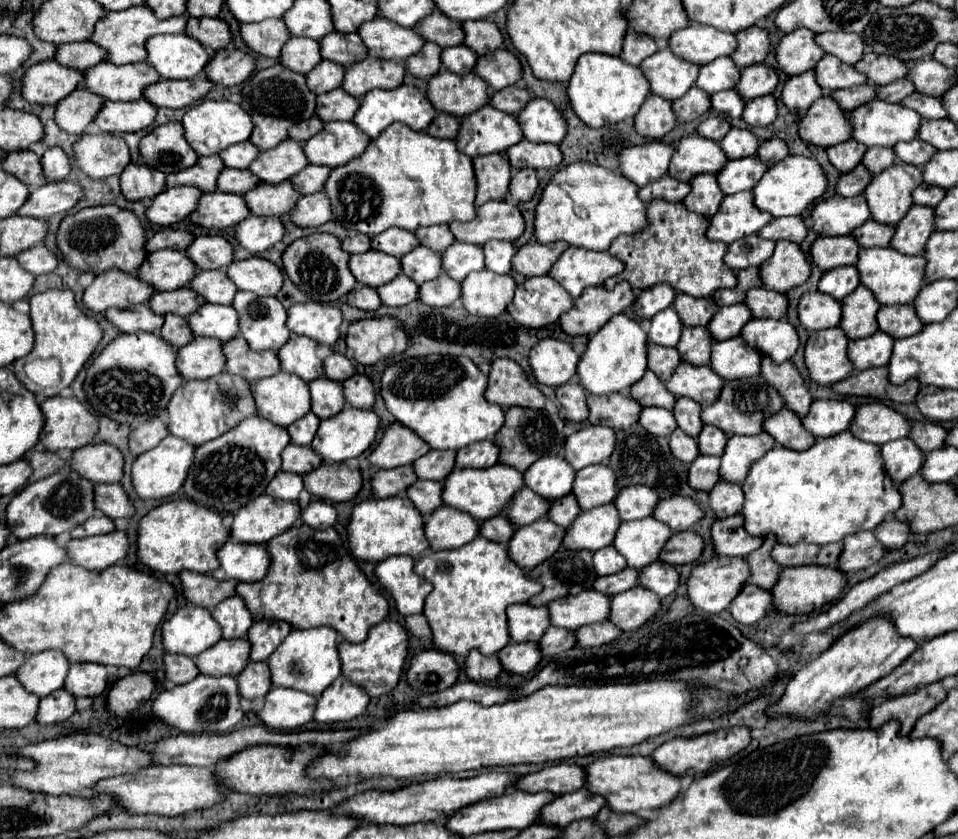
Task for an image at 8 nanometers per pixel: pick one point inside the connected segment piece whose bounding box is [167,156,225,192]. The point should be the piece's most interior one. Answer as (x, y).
(204, 174)

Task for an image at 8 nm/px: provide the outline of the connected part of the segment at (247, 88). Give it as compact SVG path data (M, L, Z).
M283 64L271 66L267 70L257 72L255 76L251 76L245 84L243 84L243 110L247 110L253 118L255 124L255 132L251 134L251 142L255 146L259 146L261 150L269 150L275 148L279 142L283 142L287 138L287 130L301 122L307 120L315 114L315 98L317 94L313 94L307 88L307 78L303 74L297 74L289 68L285 68Z

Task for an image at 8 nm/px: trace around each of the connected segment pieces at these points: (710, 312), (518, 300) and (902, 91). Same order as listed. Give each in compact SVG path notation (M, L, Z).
M677 294L673 306L683 316L685 326L707 326L717 312L713 298L693 298L687 294Z
M537 276L517 286L507 312L523 326L545 328L555 324L563 312L571 310L573 302L573 296L557 280Z
M903 78L903 80L895 80L887 86L881 86L879 88L879 100L891 100L891 102L901 102L903 98L907 98L909 94L915 92L915 86L911 80Z

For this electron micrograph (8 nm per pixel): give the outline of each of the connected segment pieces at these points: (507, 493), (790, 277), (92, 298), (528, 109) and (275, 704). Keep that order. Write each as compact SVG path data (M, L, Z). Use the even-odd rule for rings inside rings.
M497 462L491 468L481 468L481 470L455 468L455 472L451 472L451 476L447 476L447 480L445 480L443 502L451 508L459 508L463 512L469 512L479 522L483 522L483 520L489 520L489 518L501 514L509 506L513 494L517 490L521 490L523 486L525 486L523 474L519 470L515 470L513 466L501 464L501 462Z
M779 240L773 256L767 258L765 264L761 266L761 272L765 288L787 292L809 280L811 262L807 260L799 244L789 240Z
M111 268L99 274L83 294L83 304L93 312L105 312L107 308L131 308L135 304L149 302L155 288L135 274ZM99 306L99 308L93 308Z
M533 98L519 114L523 134L531 142L561 144L567 136L567 120L549 100Z
M277 686L265 696L265 706L257 716L271 730L295 730L313 720L315 704L313 694Z

